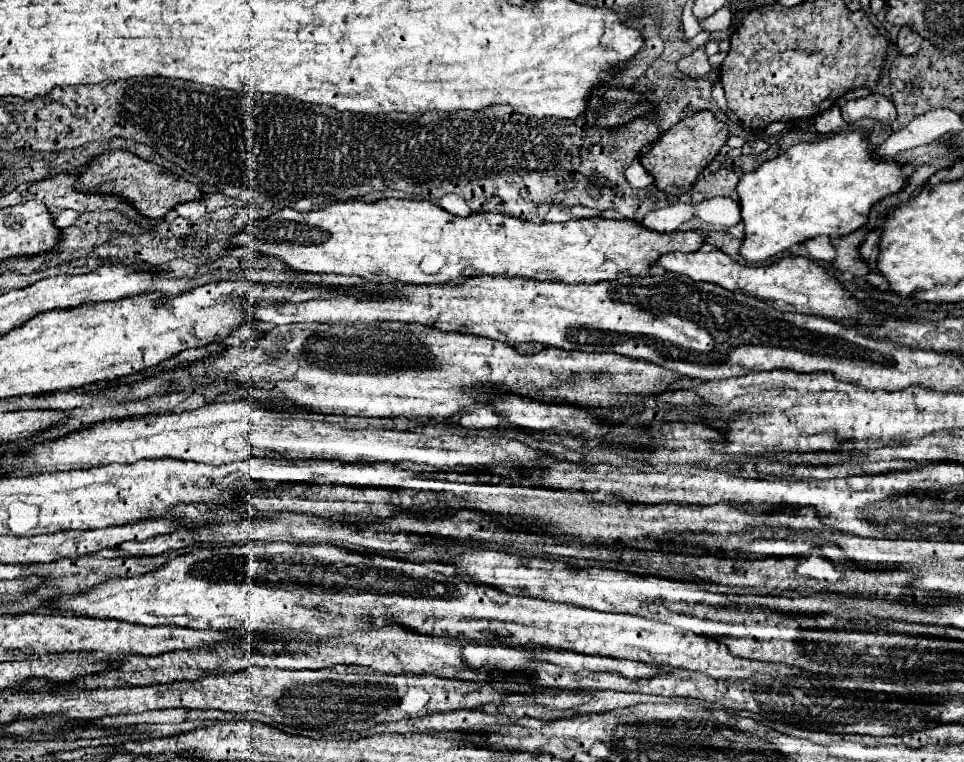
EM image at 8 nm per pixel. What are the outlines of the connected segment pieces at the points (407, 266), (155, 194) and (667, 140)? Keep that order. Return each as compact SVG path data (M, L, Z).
M381 199L375 203L345 201L333 203L327 209L299 213L283 207L265 219L255 219L233 239L233 247L247 245L259 255L275 257L289 269L299 273L339 273L357 275L373 281L389 283L455 283L475 275L507 275L507 277L535 277L537 281L563 281L563 283L597 283L613 281L623 275L649 275L649 267L661 253L697 251L703 247L699 231L657 233L641 227L637 221L613 219L577 219L569 223L531 223L503 213L471 213L457 217L431 201L403 201Z
M109 151L95 157L89 163L89 169L79 177L79 185L81 185L79 189L87 189L87 193L115 193L127 197L127 201L131 201L137 209L141 209L145 217L153 217L153 219L163 217L179 203L203 199L203 191L195 183L169 171L153 173L151 161L145 161L129 151Z
M699 111L695 115L681 119L669 131L665 131L661 139L655 141L653 147L639 157L639 163L653 175L657 189L671 195L683 195L691 191L691 187L695 185L697 177L703 173L707 163L725 145L727 137L729 131L723 121L719 121L711 111Z

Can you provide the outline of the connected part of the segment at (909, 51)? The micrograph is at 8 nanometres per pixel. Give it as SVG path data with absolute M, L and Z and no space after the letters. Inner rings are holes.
M901 27L899 37L897 37L897 47L901 49L903 55L915 55L921 49L921 35L915 33L911 27Z

